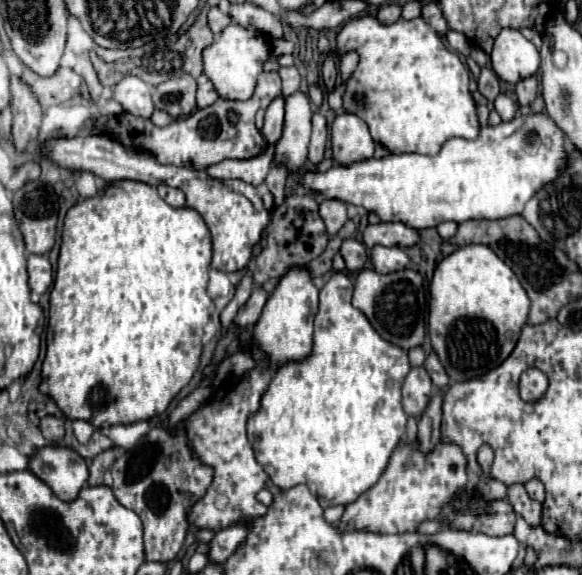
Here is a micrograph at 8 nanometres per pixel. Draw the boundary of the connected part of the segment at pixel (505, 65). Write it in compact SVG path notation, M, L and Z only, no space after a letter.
M504 28L494 40L490 62L500 80L516 84L520 78L536 74L540 66L538 50L518 30Z

